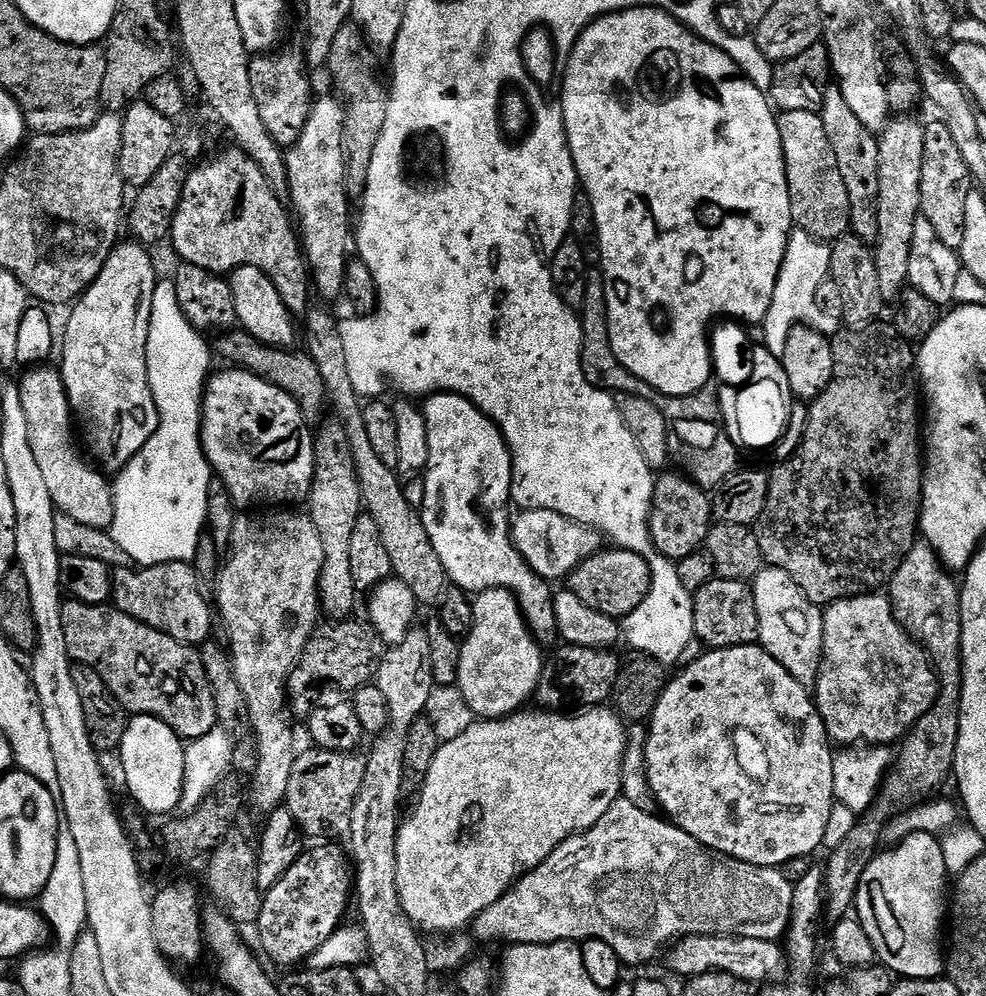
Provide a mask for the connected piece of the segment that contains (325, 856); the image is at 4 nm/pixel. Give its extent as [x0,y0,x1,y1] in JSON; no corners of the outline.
[258,847,354,970]

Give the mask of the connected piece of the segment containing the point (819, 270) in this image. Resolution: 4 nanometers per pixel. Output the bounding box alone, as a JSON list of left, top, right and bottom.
[762,227,832,357]

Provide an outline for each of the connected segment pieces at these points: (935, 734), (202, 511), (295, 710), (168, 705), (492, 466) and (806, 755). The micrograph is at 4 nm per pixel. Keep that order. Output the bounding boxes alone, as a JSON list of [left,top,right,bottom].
[[886,542,964,802],[112,279,214,568],[288,618,386,718],[62,598,217,742],[422,392,558,645],[645,643,836,868]]

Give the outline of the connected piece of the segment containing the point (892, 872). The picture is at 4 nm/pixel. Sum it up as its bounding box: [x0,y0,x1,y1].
[855,832,950,980]

